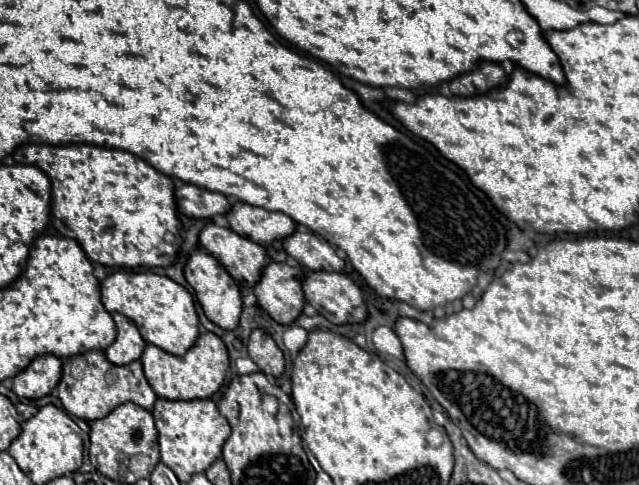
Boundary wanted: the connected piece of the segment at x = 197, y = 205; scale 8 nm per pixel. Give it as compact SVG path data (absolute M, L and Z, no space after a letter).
M182 185L176 189L178 211L194 219L210 219L214 215L226 215L230 201L216 191L208 191L196 185Z

